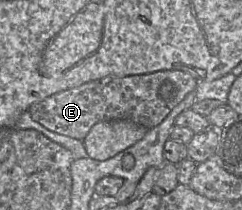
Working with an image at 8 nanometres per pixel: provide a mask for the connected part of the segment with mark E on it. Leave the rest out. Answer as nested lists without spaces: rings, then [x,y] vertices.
[[[156,71],[126,77],[105,77],[53,94],[32,104],[27,111],[34,121],[48,130],[83,140],[90,129],[101,121],[130,120],[147,129],[156,127],[187,94],[195,90],[196,86],[197,81],[190,74],[182,71]]]

